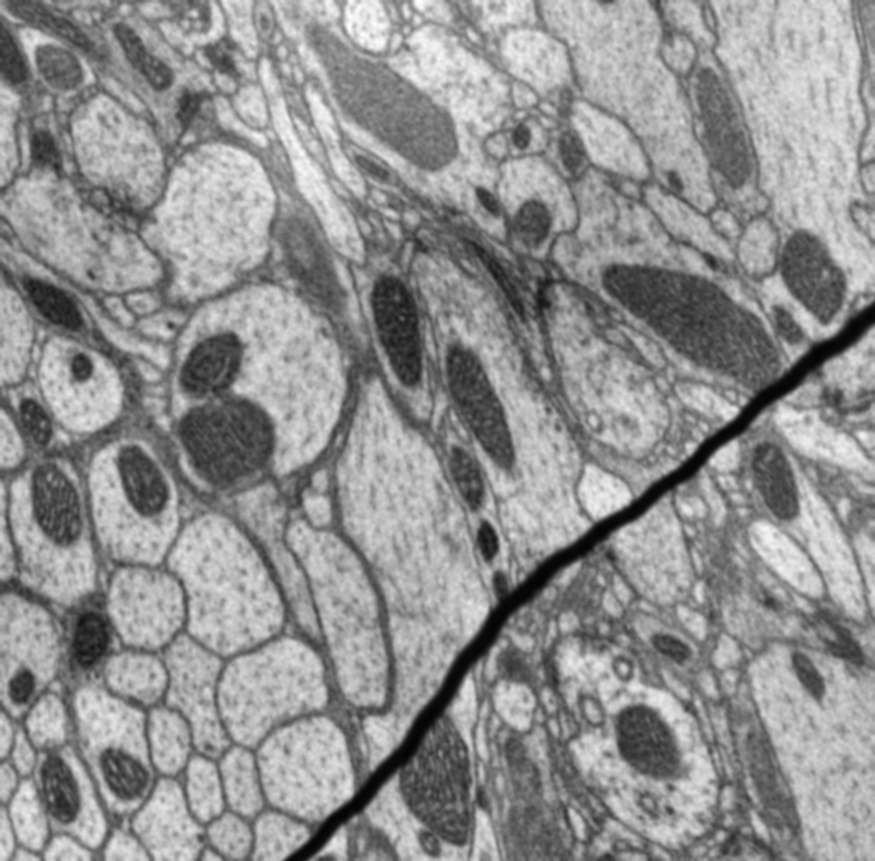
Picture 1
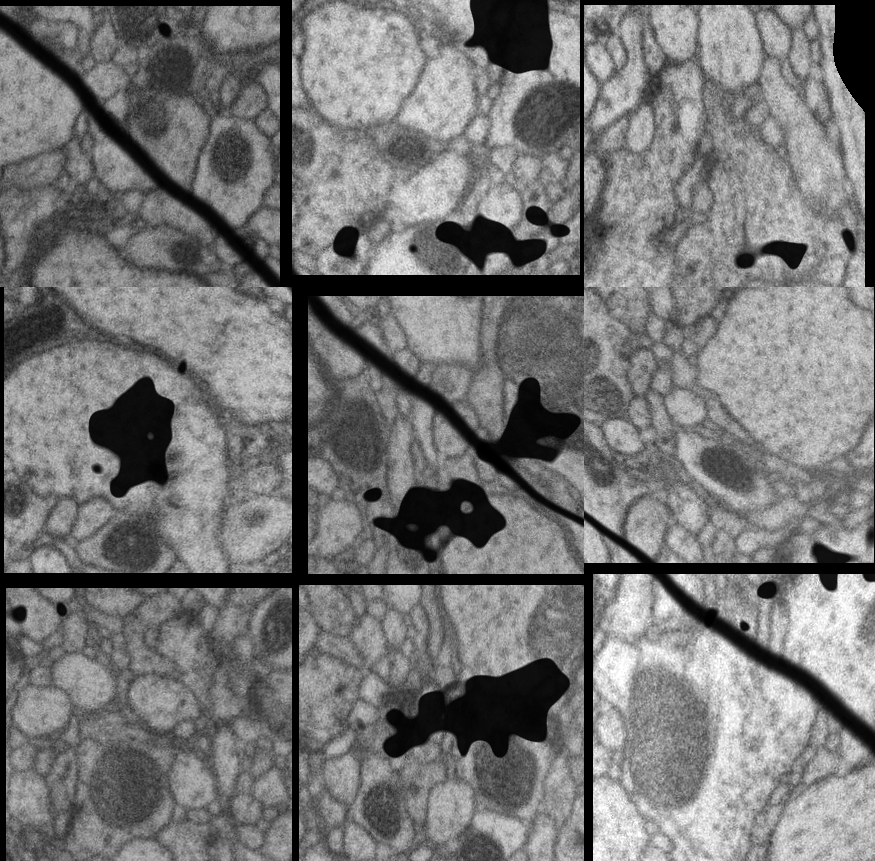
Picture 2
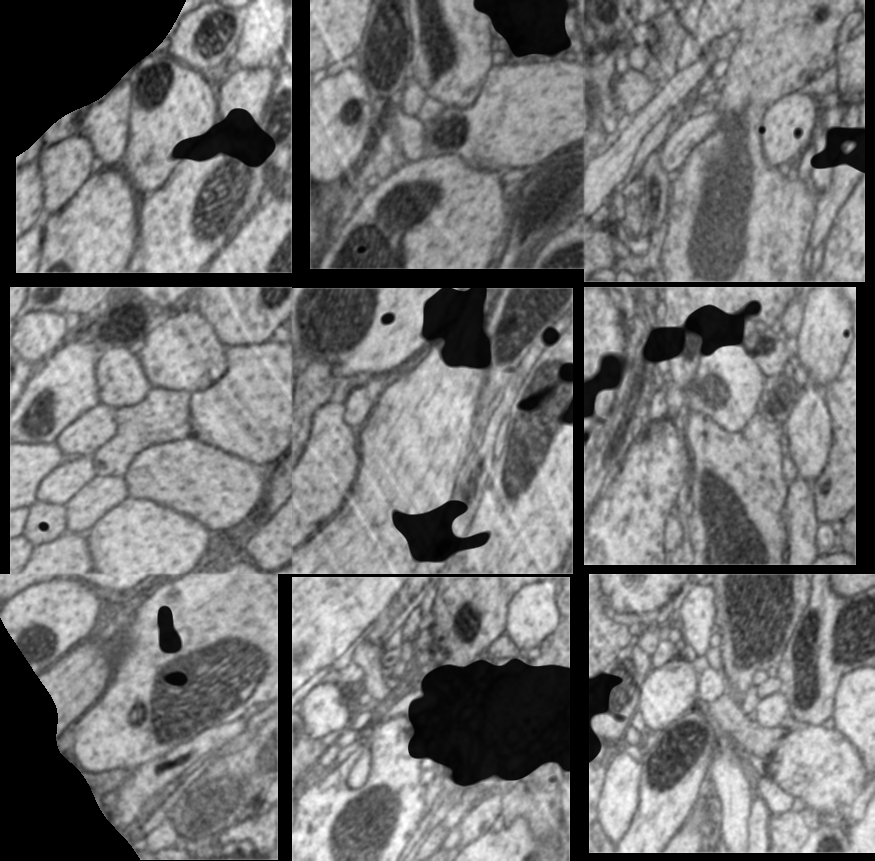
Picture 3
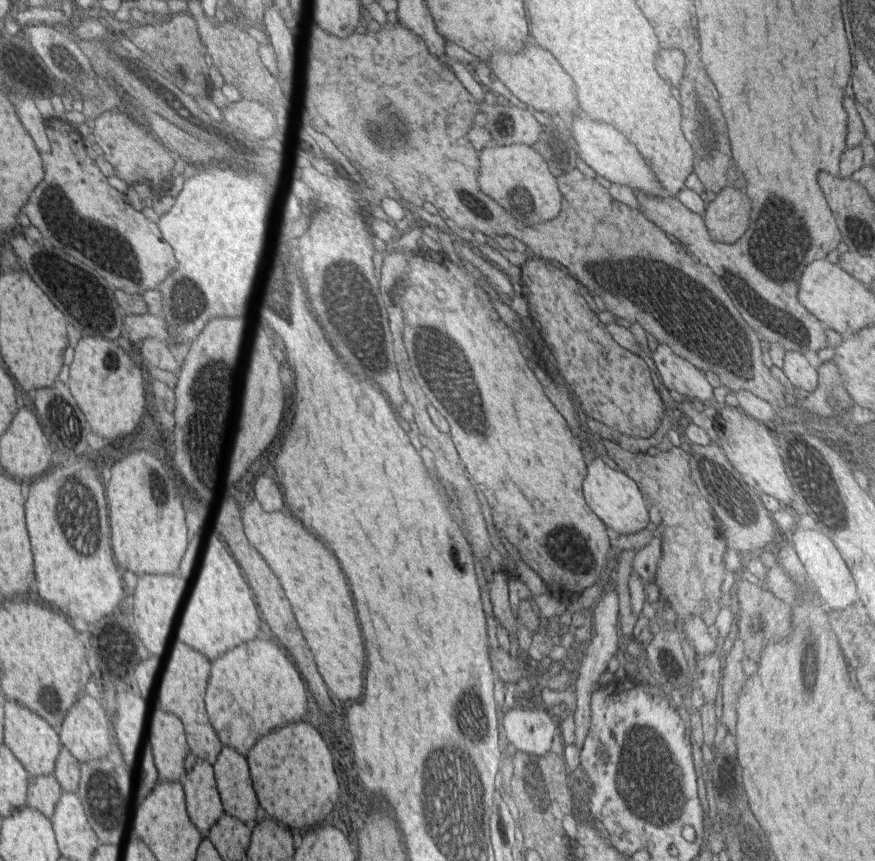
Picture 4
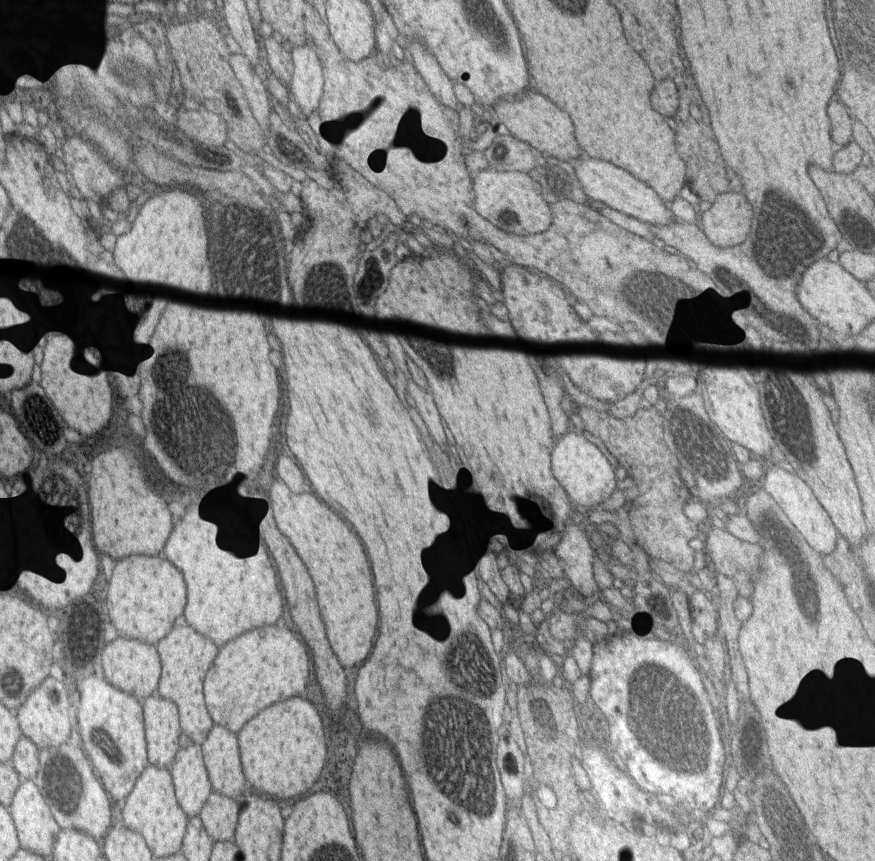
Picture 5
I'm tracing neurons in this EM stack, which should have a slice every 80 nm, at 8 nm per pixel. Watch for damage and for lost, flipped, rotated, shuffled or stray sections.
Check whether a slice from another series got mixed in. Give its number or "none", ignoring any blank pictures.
2

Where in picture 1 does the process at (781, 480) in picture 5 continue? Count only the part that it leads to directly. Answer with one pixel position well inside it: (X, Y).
(771, 546)

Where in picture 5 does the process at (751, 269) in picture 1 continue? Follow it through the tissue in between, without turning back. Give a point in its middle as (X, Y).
(727, 221)

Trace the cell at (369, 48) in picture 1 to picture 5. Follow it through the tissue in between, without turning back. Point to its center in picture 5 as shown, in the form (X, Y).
(351, 20)

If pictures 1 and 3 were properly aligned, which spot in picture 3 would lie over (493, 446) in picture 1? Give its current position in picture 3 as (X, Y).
(506, 482)

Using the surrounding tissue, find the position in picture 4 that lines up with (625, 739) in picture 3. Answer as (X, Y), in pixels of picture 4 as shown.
(781, 523)

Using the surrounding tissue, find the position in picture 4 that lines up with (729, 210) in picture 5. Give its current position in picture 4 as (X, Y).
(734, 204)

